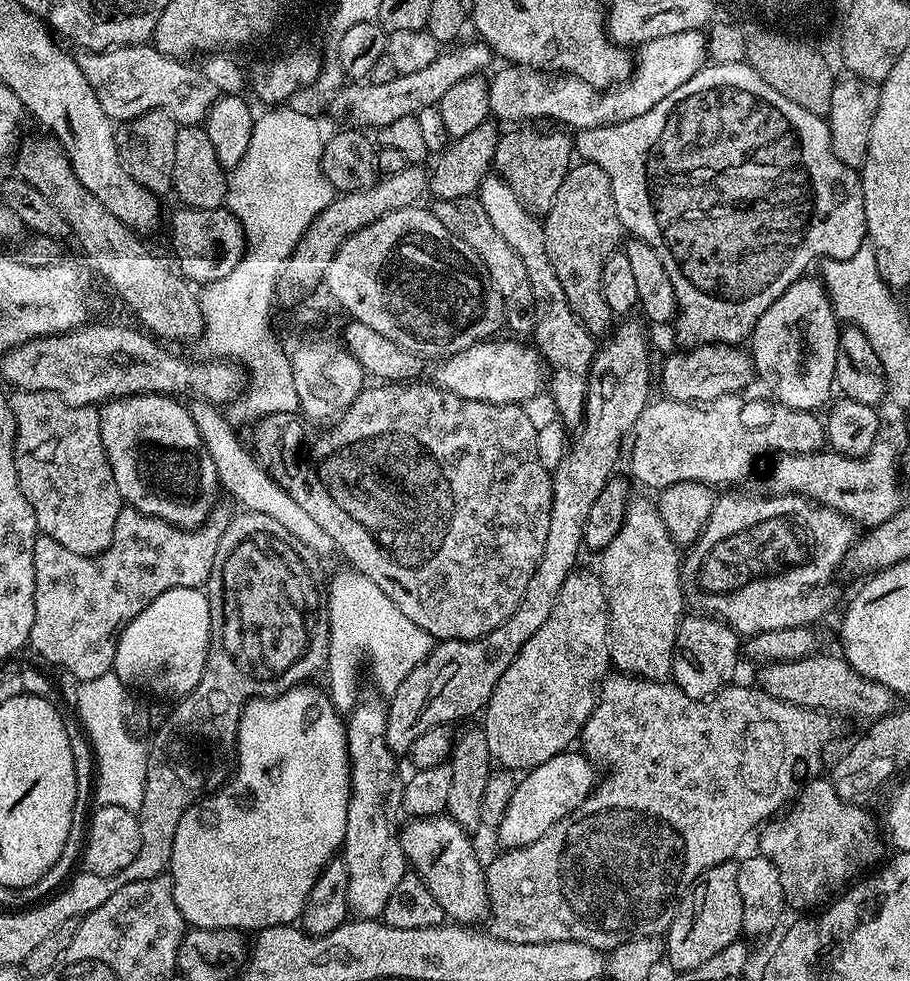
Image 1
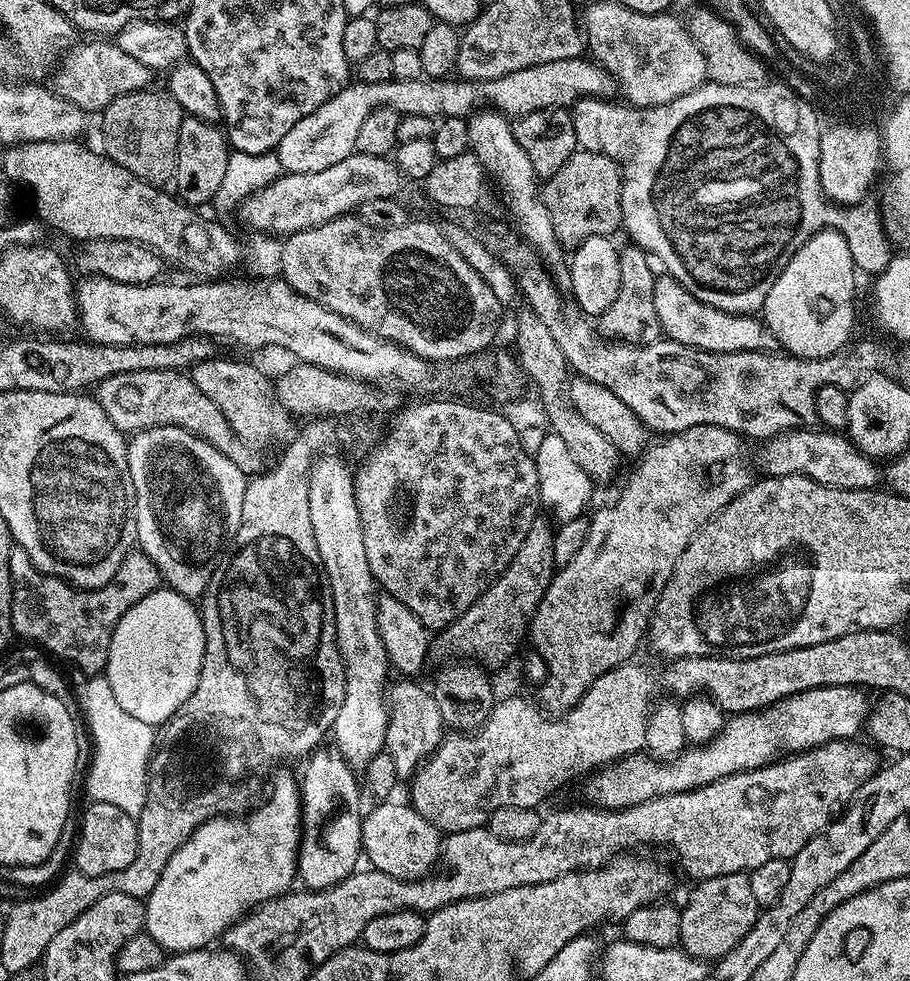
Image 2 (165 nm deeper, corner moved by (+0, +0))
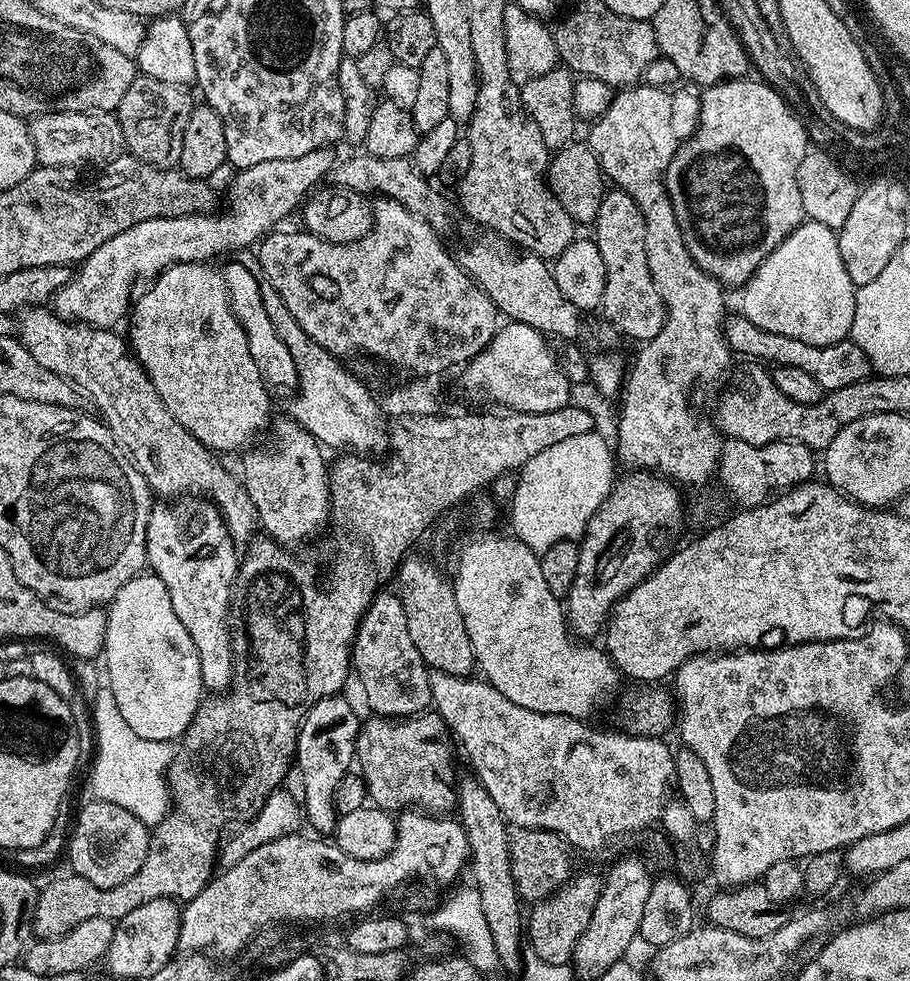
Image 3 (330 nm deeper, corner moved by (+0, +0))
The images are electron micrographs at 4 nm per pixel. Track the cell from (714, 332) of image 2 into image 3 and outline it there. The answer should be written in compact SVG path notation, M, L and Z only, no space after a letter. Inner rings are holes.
M742 314L729 315L725 319L724 338L733 353L740 355L741 352L744 356L752 356L748 358L753 361L767 362L772 366L795 366L797 370L811 374L825 393L838 390L842 386L854 386L854 382L868 379L872 372L872 364L866 354L862 354L860 347L850 338L826 346L810 346L810 342L798 342L798 338L786 338L786 334L770 334L770 330L754 326L754 322L750 322L750 318Z

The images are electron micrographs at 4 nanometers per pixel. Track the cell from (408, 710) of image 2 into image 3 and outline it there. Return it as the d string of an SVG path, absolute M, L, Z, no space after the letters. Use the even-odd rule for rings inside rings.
M381 590L370 602L356 631L356 643L352 646L352 668L355 675L356 672L360 675L360 688L364 691L369 706L373 708L371 711L377 716L411 718L421 715L431 705L432 695L428 681L430 669L422 654L418 654L418 646L414 646L413 640L410 639L410 629L406 627L406 610L395 591Z

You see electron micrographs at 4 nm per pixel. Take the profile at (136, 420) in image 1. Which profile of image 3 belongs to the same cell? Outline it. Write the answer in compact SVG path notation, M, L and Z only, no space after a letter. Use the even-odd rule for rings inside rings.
M160 502L152 509L146 526L147 567L166 586L174 614L186 626L186 634L198 650L205 689L220 690L232 679L232 630L230 609L238 571L238 545L228 532L219 508L204 502L200 512L175 512Z

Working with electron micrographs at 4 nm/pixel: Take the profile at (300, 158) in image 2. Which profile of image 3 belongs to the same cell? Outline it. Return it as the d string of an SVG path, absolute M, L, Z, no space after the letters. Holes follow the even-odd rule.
M321 150L302 154L302 158L258 162L258 166L241 168L235 173L232 184L226 189L228 209L225 212L213 210L195 216L150 218L130 226L130 230L122 234L114 234L110 242L102 242L94 254L80 261L72 280L56 292L56 315L69 322L111 329L116 326L112 324L129 315L134 300L132 287L139 280L151 282L172 264L208 262L213 259L211 256L220 256L223 252L251 249L279 225L276 223L283 216L303 205L309 193L321 183L319 180L331 173L337 160L332 150Z

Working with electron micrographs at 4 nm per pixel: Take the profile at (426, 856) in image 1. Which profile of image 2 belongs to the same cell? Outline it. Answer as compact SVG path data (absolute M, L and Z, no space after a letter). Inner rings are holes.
M380 802L376 804L377 808L369 812L367 809L362 819L362 852L375 871L390 874L399 880L417 880L436 867L442 847L442 833L430 821L422 818L411 803L392 803Z

